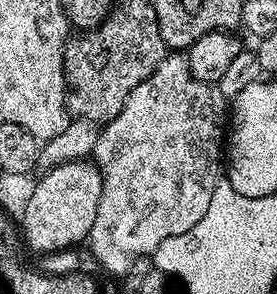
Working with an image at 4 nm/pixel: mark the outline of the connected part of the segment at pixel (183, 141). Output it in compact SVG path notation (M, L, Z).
M168 53L161 61L161 65L157 65L157 69L153 69L153 73L145 77L145 81L141 81L141 85L137 85L133 93L129 93L121 113L117 113L117 117L113 117L111 122L100 130L93 152L93 162L99 168L103 184L101 185L101 205L97 205L97 217L93 221L93 229L89 236L89 250L104 272L107 270L111 275L125 276L129 269L133 269L133 261L154 256L161 241L177 233L189 233L189 229L193 229L193 225L197 225L197 221L205 217L205 209L209 209L209 201L213 201L213 189L217 189L221 181L221 152L225 147L225 124L229 119L228 111L228 100L224 99L216 84L197 81L197 77L193 77L186 54Z

